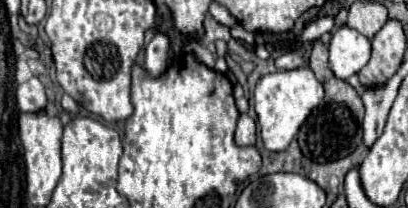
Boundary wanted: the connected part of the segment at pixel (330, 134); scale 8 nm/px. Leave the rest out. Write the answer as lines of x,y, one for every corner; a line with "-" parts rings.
315,41
311,55
309,55
309,67
313,69
315,77
323,83
325,97
321,101
321,107
317,107
313,111
313,115
307,117
307,121
303,123
303,127
299,129
299,135
297,135
303,155
309,157
311,161
319,161
319,163
325,163
331,159
341,159
355,151
355,147
361,143
361,137
363,137
361,123
363,123
363,115
365,115
361,97
349,83
345,83
333,75
333,71
329,69
327,55
329,55
327,45
323,41

